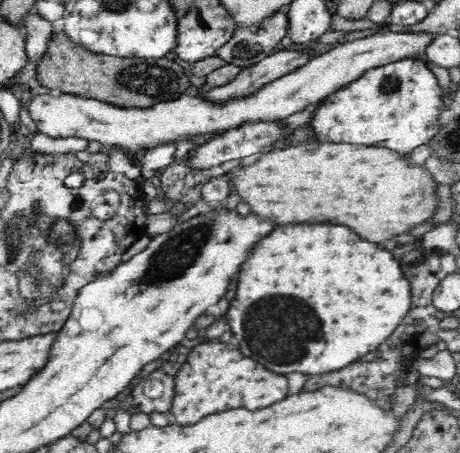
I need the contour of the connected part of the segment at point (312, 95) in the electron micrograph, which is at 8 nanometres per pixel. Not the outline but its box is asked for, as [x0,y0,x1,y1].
[25,26,438,153]

